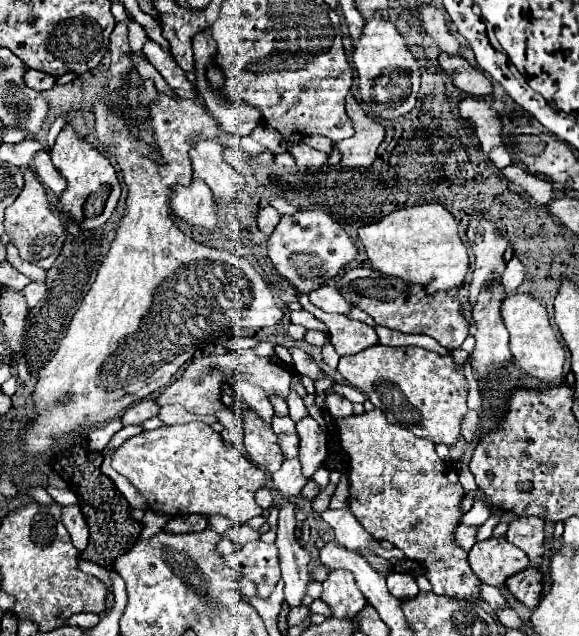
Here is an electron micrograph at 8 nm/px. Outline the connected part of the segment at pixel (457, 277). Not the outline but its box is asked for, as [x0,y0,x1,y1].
[358,204,468,296]

